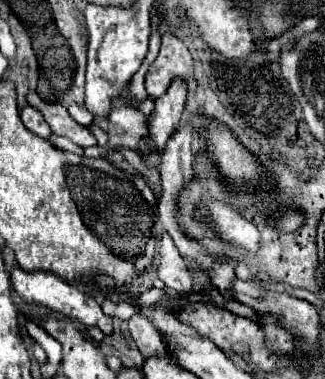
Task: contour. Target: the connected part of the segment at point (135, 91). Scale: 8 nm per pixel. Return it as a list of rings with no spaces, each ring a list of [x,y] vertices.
[[[143,62],[141,70],[131,78],[131,82],[127,86],[127,96],[131,98],[133,104],[139,104],[147,98],[147,92],[145,92],[145,74],[147,74],[147,70],[149,70],[149,64]]]

